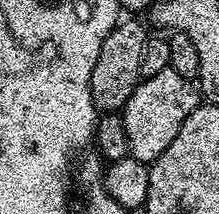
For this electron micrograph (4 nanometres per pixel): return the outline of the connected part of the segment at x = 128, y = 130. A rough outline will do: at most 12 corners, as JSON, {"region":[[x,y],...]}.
{"region":[[174,69],[139,80],[121,109],[129,156],[153,163],[200,104]]}

